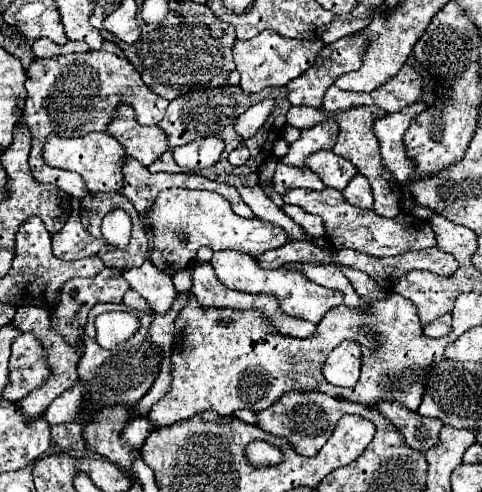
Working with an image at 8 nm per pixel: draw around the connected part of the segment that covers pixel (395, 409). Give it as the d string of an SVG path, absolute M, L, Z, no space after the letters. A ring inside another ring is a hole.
M378 403L378 411L404 435L406 445L410 445L416 451L426 453L434 445L438 445L442 421L420 417L414 411L402 409L402 405L390 405L390 403Z

